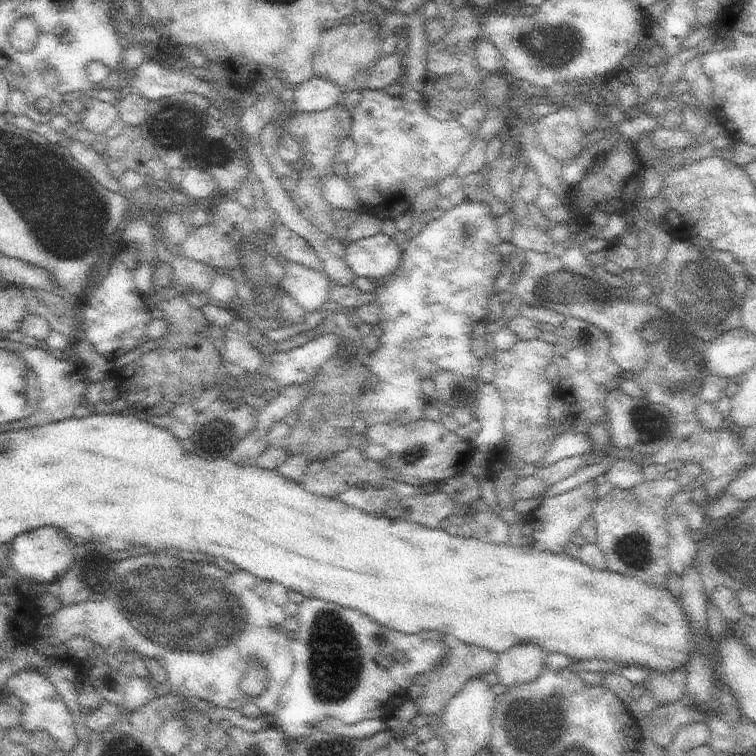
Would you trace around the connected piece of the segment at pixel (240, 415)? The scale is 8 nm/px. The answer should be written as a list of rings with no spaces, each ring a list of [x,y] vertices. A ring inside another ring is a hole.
[[[215,398],[211,400],[211,404],[197,414],[197,428],[195,428],[195,434],[193,434],[193,444],[195,444],[195,452],[203,458],[225,458],[227,454],[223,454],[223,448],[221,448],[221,442],[225,448],[235,448],[253,428],[255,428],[255,422],[257,422],[257,416],[259,416],[259,410],[247,406],[247,404],[235,404],[231,400],[221,400],[221,398]]]

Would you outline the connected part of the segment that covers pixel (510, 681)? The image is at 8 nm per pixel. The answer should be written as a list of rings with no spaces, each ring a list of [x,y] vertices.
[[[519,642],[509,646],[503,654],[499,654],[495,674],[499,678],[499,684],[503,686],[515,686],[515,684],[529,684],[537,680],[545,664],[547,654],[537,644],[531,642]]]

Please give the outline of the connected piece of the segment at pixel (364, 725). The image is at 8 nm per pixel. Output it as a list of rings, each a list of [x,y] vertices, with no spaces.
[[[323,718],[317,722],[317,730],[325,732],[325,734],[335,734],[341,738],[349,738],[349,740],[363,740],[369,738],[373,734],[381,734],[385,732],[389,726],[383,720],[363,720],[359,724],[343,724],[337,718]]]

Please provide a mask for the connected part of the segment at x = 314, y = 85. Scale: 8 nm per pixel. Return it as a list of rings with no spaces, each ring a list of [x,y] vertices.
[[[317,76],[307,82],[299,82],[291,96],[291,112],[321,112],[331,110],[337,102],[343,102],[347,94],[343,94],[335,84],[321,80]]]

